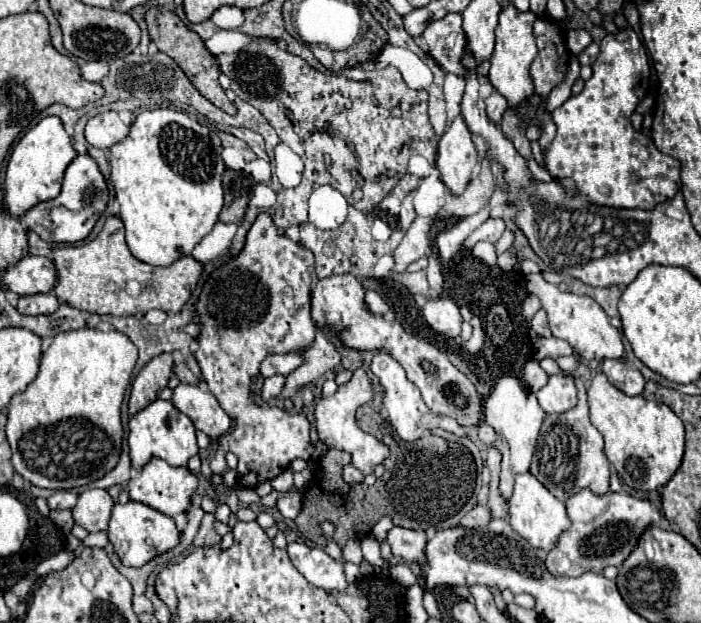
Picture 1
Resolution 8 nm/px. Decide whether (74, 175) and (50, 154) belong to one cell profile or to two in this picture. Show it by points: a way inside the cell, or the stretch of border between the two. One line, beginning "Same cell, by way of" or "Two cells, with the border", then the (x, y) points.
Two cells, with the border (21, 220), (31, 208), (34, 208), (41, 202), (53, 200), (53, 198), (56, 198), (61, 193), (65, 170), (78, 154)

